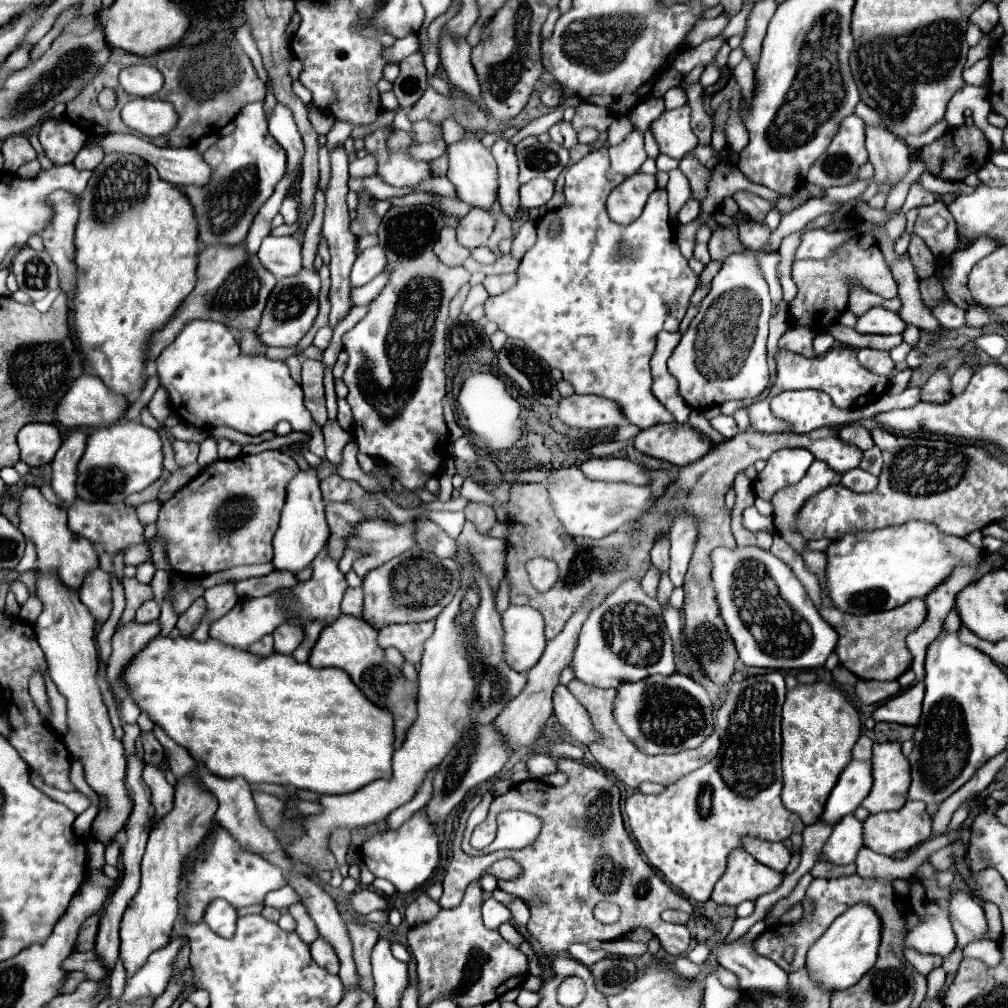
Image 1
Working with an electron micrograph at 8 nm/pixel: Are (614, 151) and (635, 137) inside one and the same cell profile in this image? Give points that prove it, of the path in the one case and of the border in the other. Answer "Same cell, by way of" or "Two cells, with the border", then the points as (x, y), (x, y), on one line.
Same cell, by way of (627, 150)

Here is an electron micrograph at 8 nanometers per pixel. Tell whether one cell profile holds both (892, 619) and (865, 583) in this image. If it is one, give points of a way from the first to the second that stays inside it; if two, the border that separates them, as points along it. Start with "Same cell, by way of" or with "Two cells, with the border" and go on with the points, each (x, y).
Two cells, with the border (823, 590), (826, 591), (835, 608), (854, 615), (892, 610), (893, 608), (903, 606), (909, 600), (915, 598), (924, 599)

